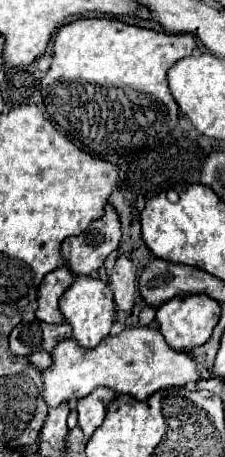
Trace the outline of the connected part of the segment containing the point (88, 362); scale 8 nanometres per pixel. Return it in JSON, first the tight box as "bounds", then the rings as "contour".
{"bounds":[42,327,200,407],"contour":[[[128,327],[118,335],[108,335],[100,347],[92,351],[80,349],[74,339],[60,341],[52,351],[52,365],[42,371],[44,401],[48,407],[58,407],[70,399],[82,399],[96,387],[108,387],[118,395],[132,395],[136,401],[146,401],[152,393],[168,387],[196,383],[200,379],[196,361],[164,341],[158,329]]]}

